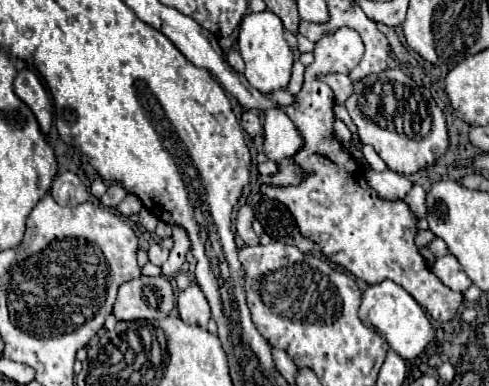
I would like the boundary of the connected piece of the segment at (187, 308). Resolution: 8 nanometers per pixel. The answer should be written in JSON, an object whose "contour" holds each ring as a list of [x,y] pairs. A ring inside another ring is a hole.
{"contour":[[[197,283],[189,285],[185,291],[179,293],[179,297],[177,297],[177,309],[179,309],[181,319],[187,325],[207,327],[211,311],[209,311],[209,303],[207,303],[203,291],[197,287]]]}

